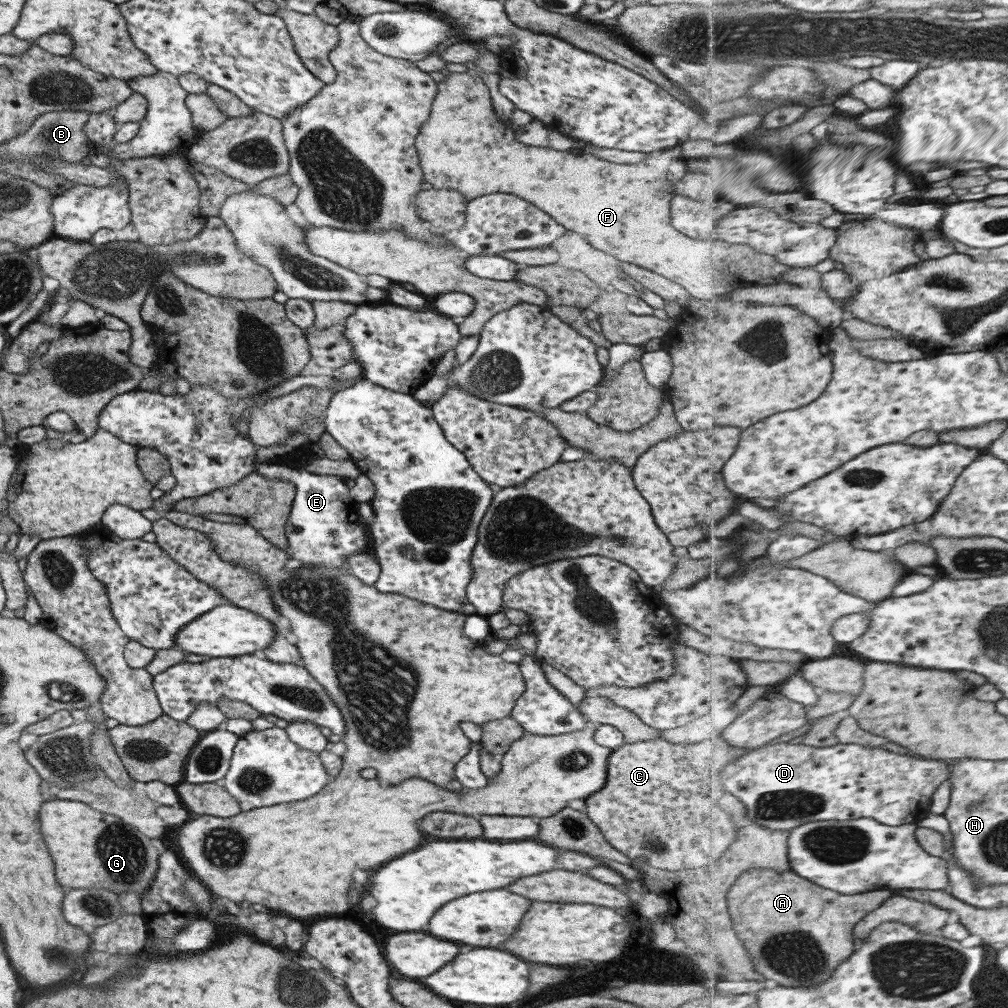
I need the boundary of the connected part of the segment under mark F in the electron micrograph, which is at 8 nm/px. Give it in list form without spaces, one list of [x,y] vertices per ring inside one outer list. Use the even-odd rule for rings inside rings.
[[[477,70],[450,73],[436,83],[436,88],[429,116],[421,124],[414,140],[423,182],[431,184],[431,188],[457,190],[465,201],[497,192],[515,194],[549,214],[563,228],[579,234],[596,250],[615,257],[620,264],[639,266],[662,276],[675,274],[682,268],[689,268],[704,278],[711,276],[707,262],[711,248],[702,240],[681,234],[670,223],[669,202],[676,194],[674,183],[690,170],[681,160],[679,144],[647,153],[647,157],[633,164],[607,162],[586,151],[557,151],[550,147],[529,146],[515,139],[516,126],[497,119],[489,88]]]

